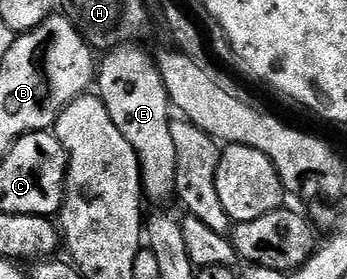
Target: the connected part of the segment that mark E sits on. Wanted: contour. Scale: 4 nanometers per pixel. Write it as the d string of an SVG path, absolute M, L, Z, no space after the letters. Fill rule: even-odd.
M137 46L111 49L94 72L94 88L104 104L110 122L129 143L138 165L138 184L152 200L173 199L176 178L176 151L170 138L170 105L164 84L149 58Z

